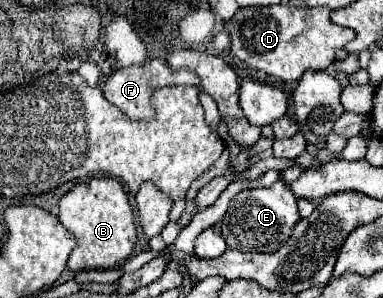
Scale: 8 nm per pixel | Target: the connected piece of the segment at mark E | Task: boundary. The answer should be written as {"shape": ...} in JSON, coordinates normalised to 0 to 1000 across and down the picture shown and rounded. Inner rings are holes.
{"shape":[[[726,604],[705,631],[632,638],[601,671],[580,732],[580,799],[590,805],[595,832],[627,846],[721,846],[752,812],[778,738],[783,718],[773,664],[757,651],[757,638],[747,638],[742,611]]]}

